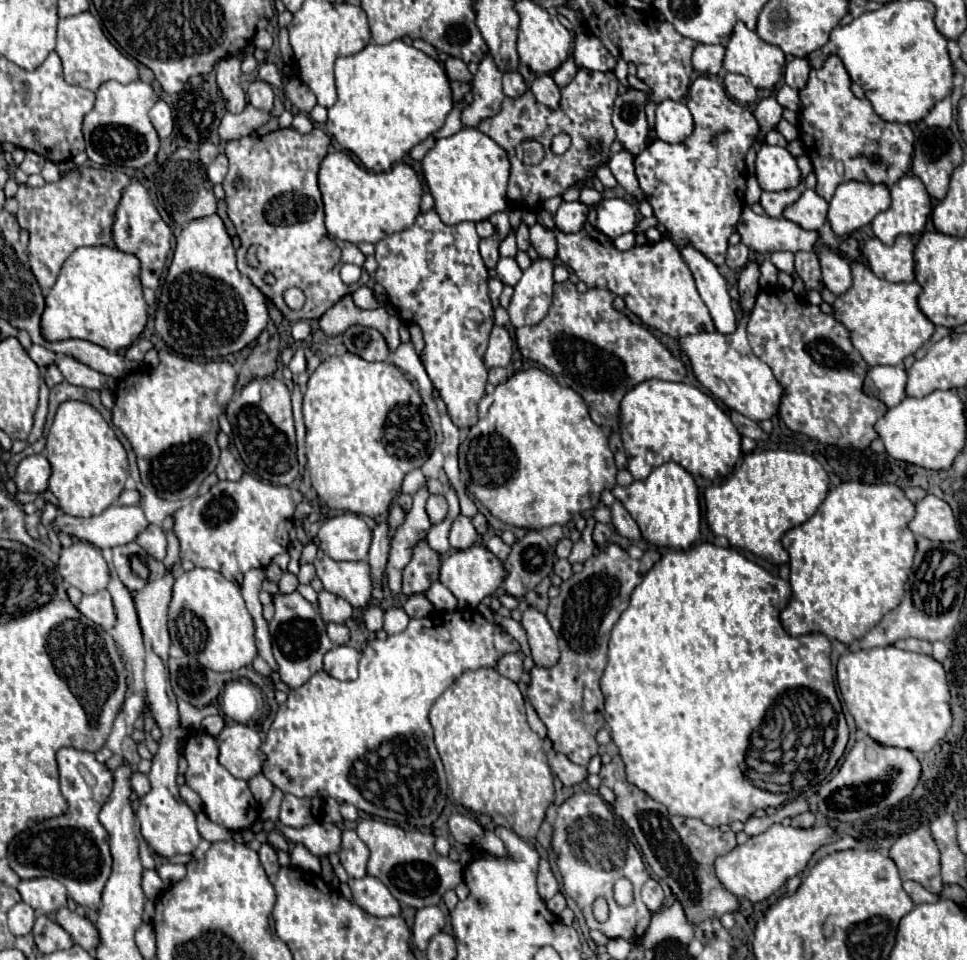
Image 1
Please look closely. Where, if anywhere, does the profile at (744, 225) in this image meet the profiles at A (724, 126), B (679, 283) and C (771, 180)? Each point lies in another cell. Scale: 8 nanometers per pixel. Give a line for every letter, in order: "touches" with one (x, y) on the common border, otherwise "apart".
A: touches (738, 218)
B: apart
C: apart

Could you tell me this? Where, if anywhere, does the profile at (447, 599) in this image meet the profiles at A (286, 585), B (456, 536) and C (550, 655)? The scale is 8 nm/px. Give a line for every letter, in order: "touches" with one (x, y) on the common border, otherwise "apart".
A: apart
B: apart
C: apart

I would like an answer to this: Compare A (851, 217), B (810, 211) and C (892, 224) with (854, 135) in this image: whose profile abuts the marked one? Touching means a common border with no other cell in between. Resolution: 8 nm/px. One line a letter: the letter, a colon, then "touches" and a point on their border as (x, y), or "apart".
A: touches (858, 181)
B: touches (820, 195)
C: touches (899, 179)

